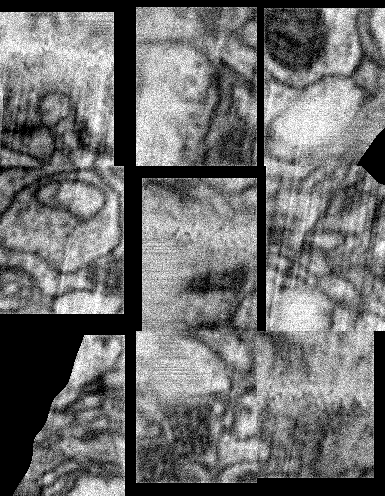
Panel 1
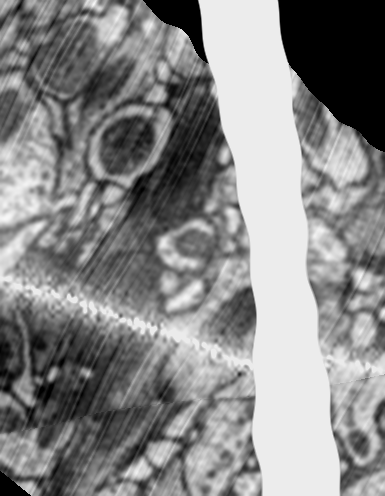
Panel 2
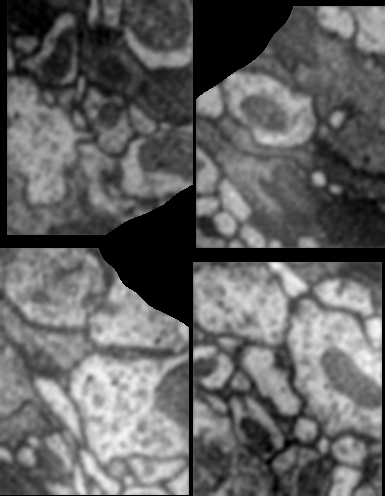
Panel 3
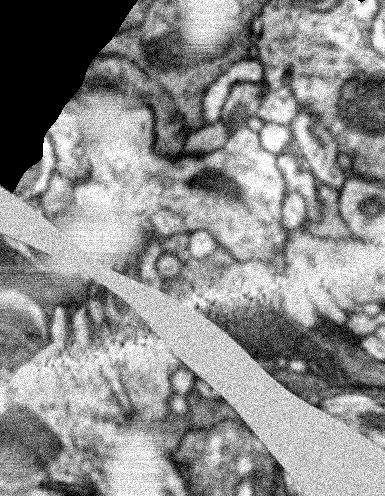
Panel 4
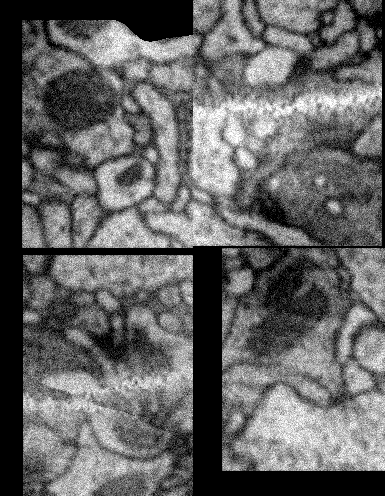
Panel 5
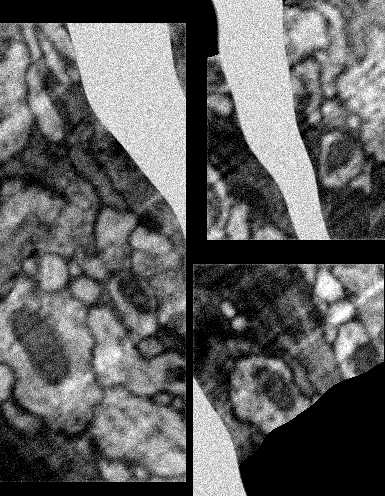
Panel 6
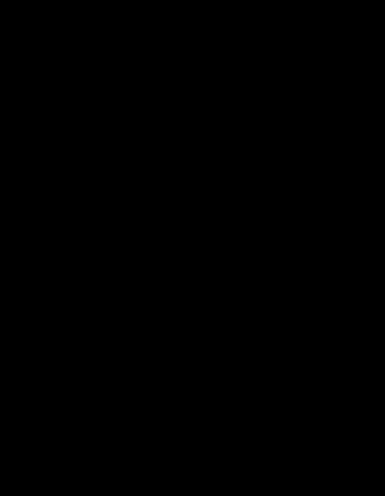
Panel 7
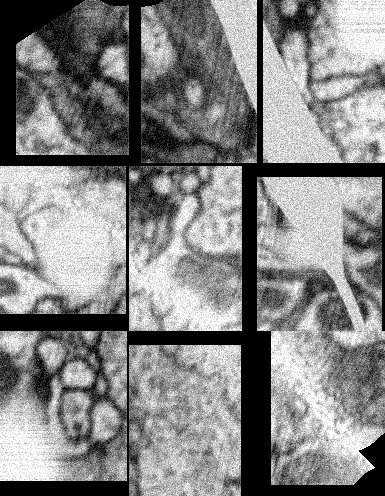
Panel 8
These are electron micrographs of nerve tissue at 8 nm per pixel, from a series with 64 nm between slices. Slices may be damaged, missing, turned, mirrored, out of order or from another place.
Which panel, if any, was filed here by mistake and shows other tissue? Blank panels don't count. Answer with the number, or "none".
1

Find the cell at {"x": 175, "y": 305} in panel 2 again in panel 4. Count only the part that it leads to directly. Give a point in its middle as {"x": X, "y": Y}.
{"x": 201, "y": 246}

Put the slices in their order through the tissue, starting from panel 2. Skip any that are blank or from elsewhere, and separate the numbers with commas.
2, 6, 3, 4, 5, 8

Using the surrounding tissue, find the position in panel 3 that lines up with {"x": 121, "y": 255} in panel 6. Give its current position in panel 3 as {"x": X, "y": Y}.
{"x": 281, "y": 476}

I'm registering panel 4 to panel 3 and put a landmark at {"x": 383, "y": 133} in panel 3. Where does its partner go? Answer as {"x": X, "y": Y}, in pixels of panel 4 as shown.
{"x": 213, "y": 462}

